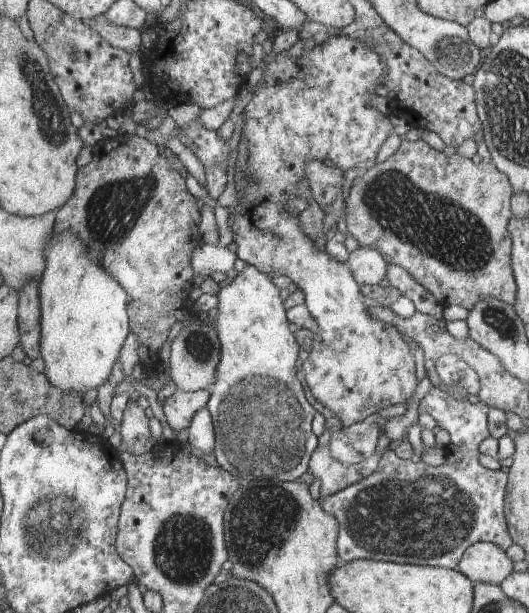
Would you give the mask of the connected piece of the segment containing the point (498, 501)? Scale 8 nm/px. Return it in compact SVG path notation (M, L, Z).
M442 386L431 387L418 404L418 412L425 412L439 428L449 434L449 443L443 447L444 463L438 467L421 461L399 458L393 450L384 451L380 467L365 480L332 495L321 495L319 501L325 512L340 522L338 553L341 562L375 559L396 563L429 565L457 570L461 558L473 543L493 543L502 549L513 545L504 517L508 472L494 471L479 464L479 443L488 440L487 415L489 407L481 401L475 404L466 399L453 398Z

